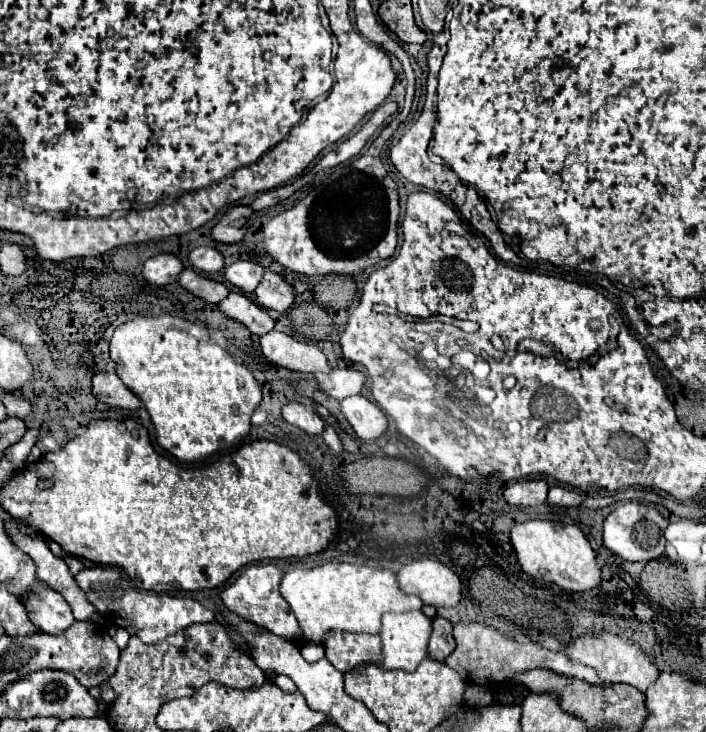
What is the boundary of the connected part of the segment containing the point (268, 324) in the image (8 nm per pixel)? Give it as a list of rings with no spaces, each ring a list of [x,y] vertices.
[[[231,291],[217,307],[225,311],[229,319],[243,323],[255,335],[263,335],[273,329],[273,319],[267,315],[267,311],[247,299],[243,293]]]

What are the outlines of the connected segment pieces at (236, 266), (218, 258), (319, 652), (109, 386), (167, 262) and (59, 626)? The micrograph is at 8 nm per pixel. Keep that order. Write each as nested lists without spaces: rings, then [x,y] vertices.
[[[237,261],[229,267],[225,267],[223,275],[237,289],[241,289],[245,293],[251,293],[251,291],[255,291],[257,283],[263,277],[263,267],[257,265],[257,263],[251,263],[251,261]]]
[[[197,247],[189,253],[189,261],[205,275],[219,273],[223,269],[223,255],[213,247]]]
[[[305,645],[301,649],[301,655],[307,663],[315,663],[315,661],[325,657],[325,649],[323,649],[323,645]]]
[[[115,371],[97,373],[93,377],[93,395],[97,401],[107,403],[111,407],[121,407],[121,409],[137,409],[139,407],[137,395],[123,385],[123,381],[117,377]]]
[[[159,253],[143,263],[143,279],[155,287],[175,283],[181,271],[183,271],[181,261],[171,253]]]
[[[39,585],[25,601],[29,619],[43,631],[51,635],[61,635],[75,621],[69,603],[51,587]]]

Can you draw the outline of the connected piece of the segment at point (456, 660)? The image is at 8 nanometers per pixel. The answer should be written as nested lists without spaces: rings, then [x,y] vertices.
[[[467,623],[467,625],[455,625],[453,627],[453,637],[457,641],[455,651],[445,659],[449,667],[453,667],[467,683],[477,683],[483,685],[483,681],[503,681],[515,673],[521,671],[531,671],[531,669],[549,669],[559,675],[567,677],[577,677],[583,679],[585,683],[591,683],[595,687],[605,687],[609,685],[607,681],[601,681],[599,675],[595,675],[593,667],[587,667],[579,661],[571,661],[563,651],[549,651],[541,647],[539,643],[517,643],[515,639],[503,637],[499,631],[481,625],[481,623]]]

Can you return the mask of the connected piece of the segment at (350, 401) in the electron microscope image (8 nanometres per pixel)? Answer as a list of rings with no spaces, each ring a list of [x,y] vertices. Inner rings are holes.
[[[363,395],[343,399],[341,401],[341,413],[345,415],[347,423],[353,427],[357,437],[363,441],[377,439],[387,429],[385,413]]]

